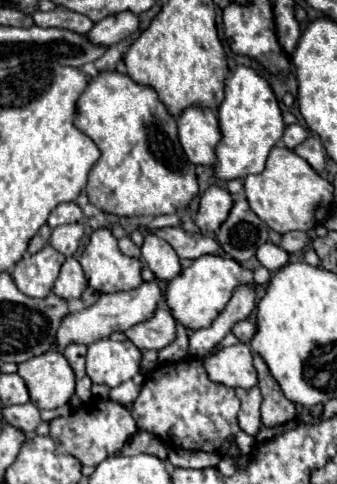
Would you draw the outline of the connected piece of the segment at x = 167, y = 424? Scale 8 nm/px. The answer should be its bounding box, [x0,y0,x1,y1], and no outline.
[132,358,256,454]

